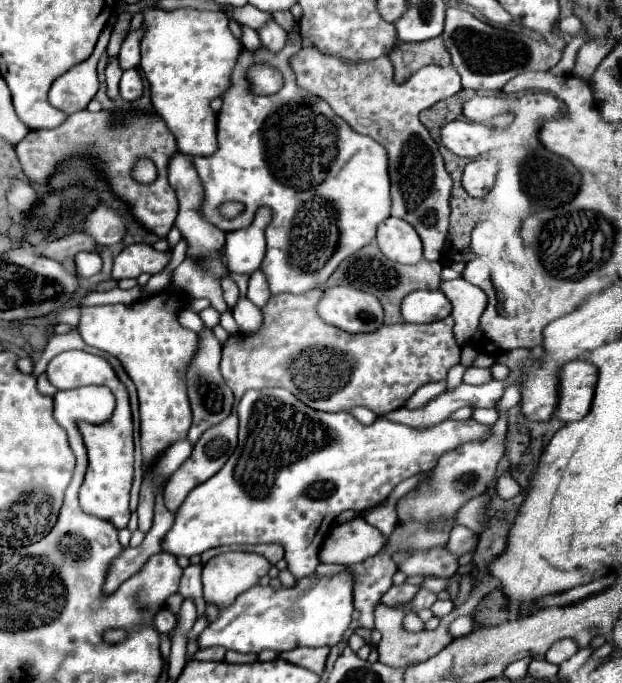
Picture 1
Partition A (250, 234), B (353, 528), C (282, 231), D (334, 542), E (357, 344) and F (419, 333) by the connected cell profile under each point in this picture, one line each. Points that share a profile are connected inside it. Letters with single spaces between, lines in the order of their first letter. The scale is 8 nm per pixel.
A
B D
C
E F

